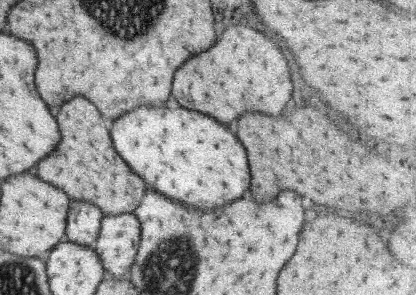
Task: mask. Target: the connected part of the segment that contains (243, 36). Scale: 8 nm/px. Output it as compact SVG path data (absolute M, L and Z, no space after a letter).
M229 26L223 38L207 52L187 60L175 74L173 98L189 110L211 114L223 124L245 112L279 116L291 100L291 72L273 40L247 26Z

